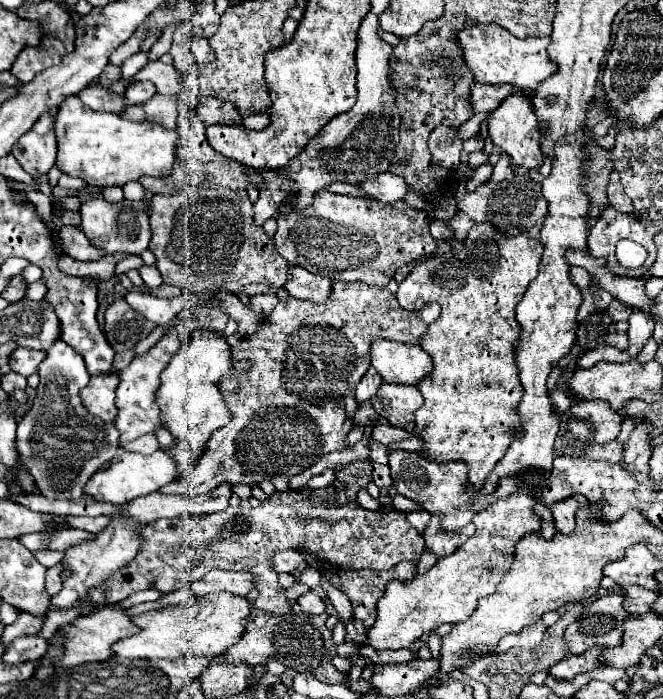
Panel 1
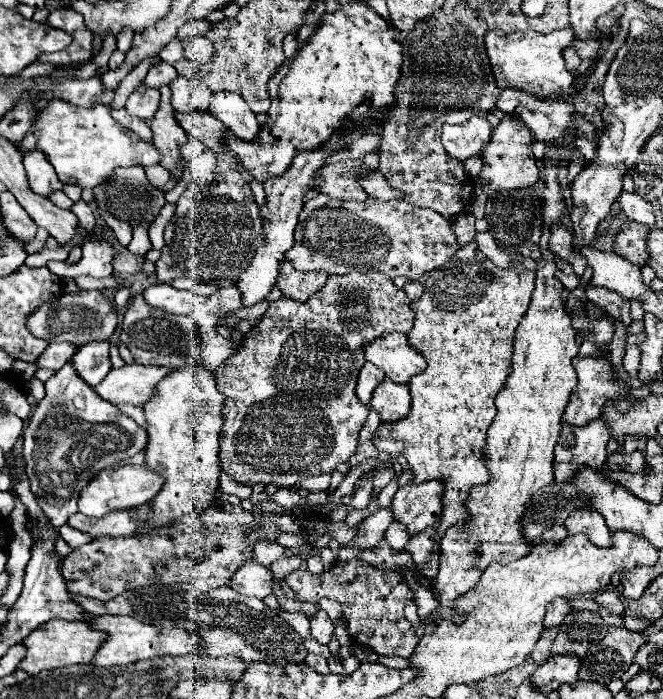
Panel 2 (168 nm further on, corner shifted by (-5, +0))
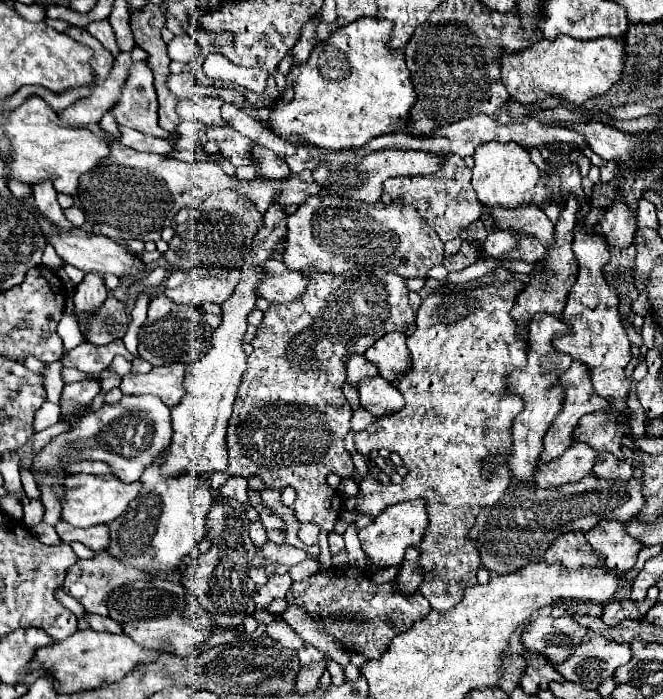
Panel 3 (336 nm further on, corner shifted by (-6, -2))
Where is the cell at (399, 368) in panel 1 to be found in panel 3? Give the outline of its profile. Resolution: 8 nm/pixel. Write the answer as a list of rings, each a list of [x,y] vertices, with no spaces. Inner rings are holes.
[[[387,333],[365,351],[365,357],[379,367],[379,375],[397,383],[411,369],[411,355],[403,333]]]

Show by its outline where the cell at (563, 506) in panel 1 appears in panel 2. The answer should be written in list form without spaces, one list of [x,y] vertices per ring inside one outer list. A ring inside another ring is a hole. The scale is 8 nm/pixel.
[[[574,511],[568,519],[566,525],[570,535],[578,535],[584,533],[590,543],[598,545],[598,547],[612,547],[612,531],[608,529],[608,525],[604,523],[604,517],[598,511]]]

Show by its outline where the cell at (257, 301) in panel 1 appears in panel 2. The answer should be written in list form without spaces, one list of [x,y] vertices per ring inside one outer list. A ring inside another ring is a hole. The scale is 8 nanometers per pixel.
[[[152,285],[144,291],[144,297],[150,305],[166,313],[192,317],[204,333],[214,331],[226,313],[234,313],[242,307],[240,293],[234,293],[230,287],[220,287],[210,297],[198,297],[194,291],[180,291],[172,285]]]

